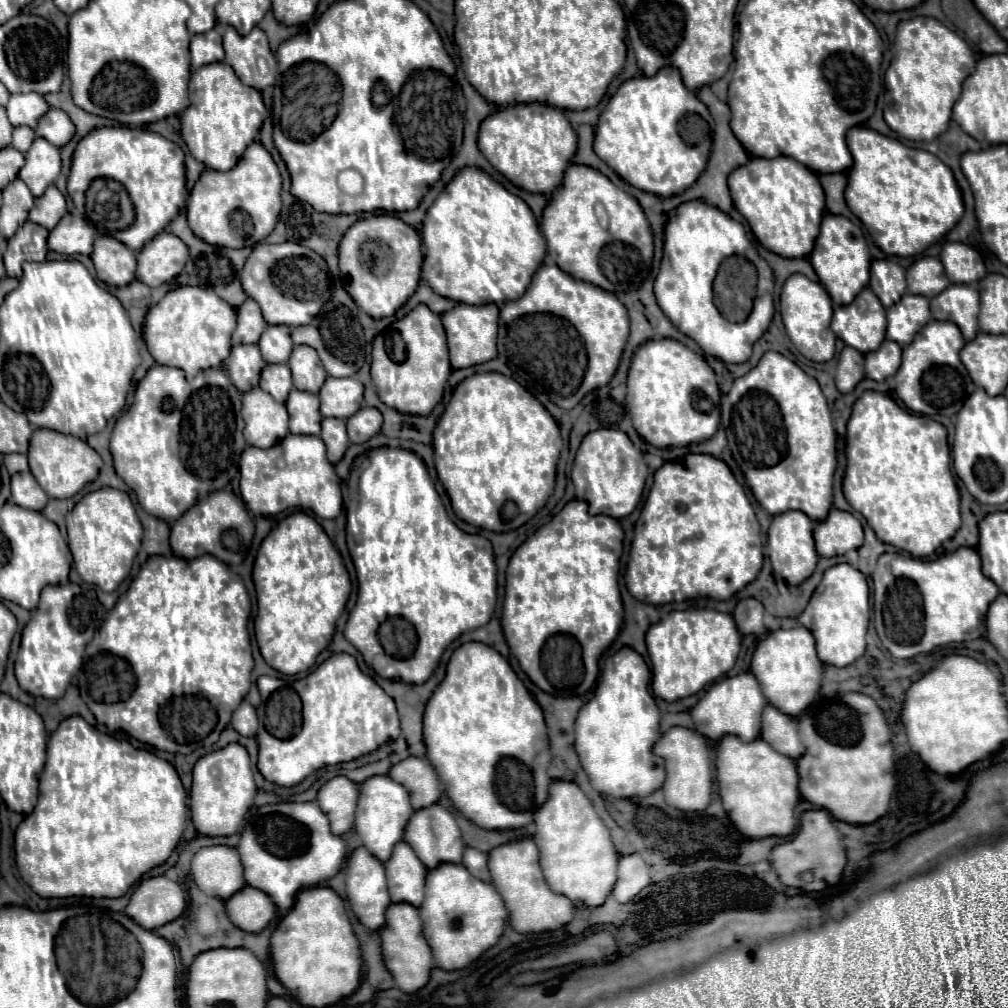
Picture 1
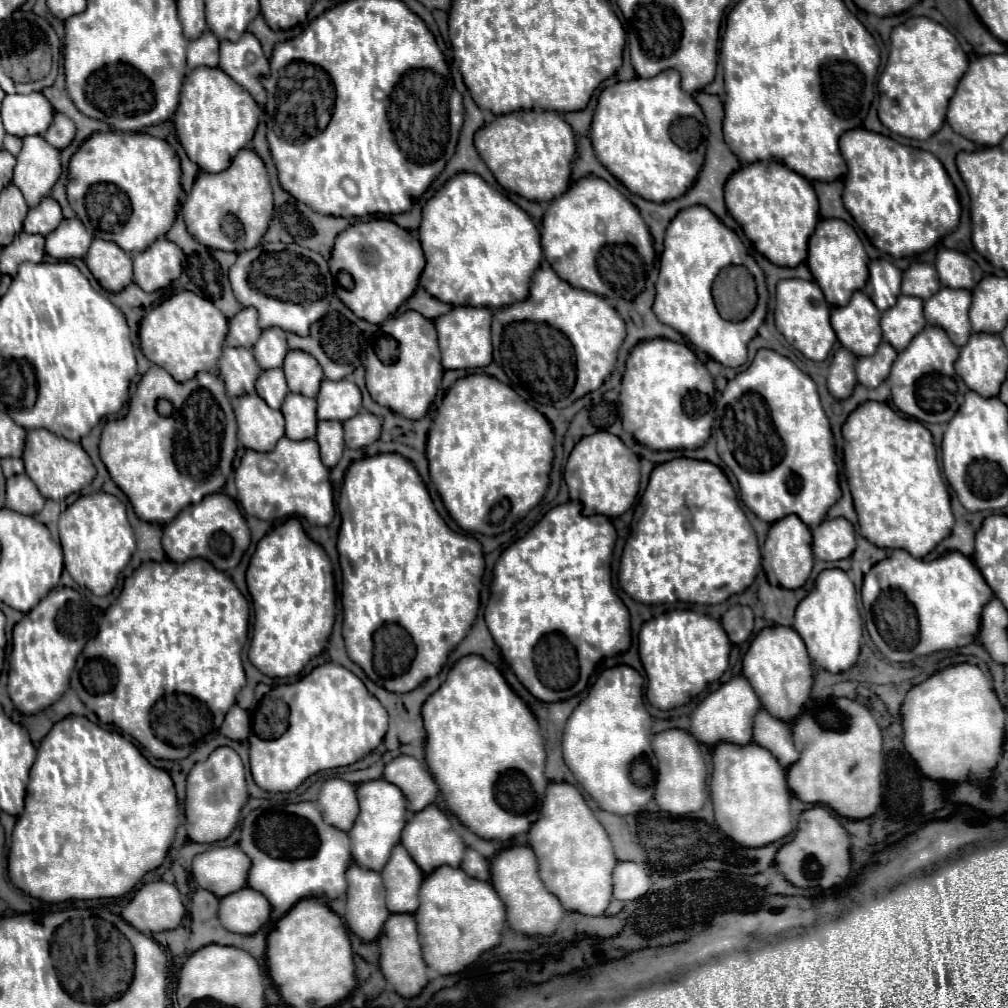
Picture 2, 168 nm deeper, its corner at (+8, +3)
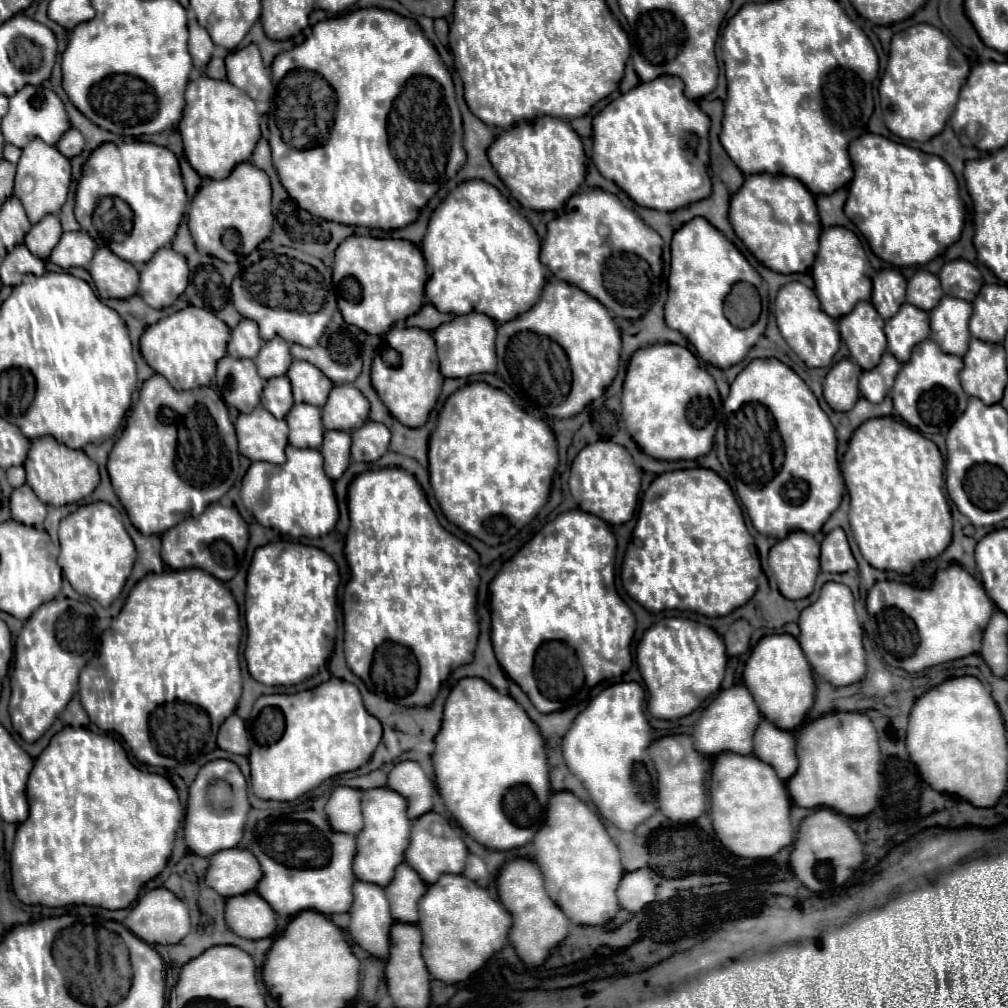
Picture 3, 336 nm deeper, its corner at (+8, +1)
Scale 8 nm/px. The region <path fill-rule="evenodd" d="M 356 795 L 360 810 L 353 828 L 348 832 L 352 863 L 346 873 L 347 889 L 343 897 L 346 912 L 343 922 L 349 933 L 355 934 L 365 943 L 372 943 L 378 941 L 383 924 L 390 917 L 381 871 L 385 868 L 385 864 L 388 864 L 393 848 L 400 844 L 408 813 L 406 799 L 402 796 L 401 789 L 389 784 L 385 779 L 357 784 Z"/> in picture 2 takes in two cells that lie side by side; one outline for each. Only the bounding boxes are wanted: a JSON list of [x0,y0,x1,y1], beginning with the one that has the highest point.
[[348,779,407,873],[343,862,390,943]]

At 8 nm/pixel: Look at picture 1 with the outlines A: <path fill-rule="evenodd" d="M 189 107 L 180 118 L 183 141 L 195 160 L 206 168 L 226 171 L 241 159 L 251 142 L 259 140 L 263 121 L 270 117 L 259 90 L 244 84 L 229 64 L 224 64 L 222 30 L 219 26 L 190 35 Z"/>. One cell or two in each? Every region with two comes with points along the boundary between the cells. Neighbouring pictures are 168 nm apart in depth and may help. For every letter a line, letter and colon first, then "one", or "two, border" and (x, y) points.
A: two, border (223, 61), (213, 61), (191, 71)

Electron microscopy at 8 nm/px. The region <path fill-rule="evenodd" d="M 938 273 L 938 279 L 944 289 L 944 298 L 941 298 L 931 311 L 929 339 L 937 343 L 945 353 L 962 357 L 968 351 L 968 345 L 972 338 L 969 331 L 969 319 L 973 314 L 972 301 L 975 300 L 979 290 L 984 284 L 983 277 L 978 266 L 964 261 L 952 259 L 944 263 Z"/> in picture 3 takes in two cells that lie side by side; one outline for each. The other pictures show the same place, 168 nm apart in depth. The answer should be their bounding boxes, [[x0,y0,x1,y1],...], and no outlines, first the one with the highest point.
[[938,259,984,302],[929,295,973,357]]

